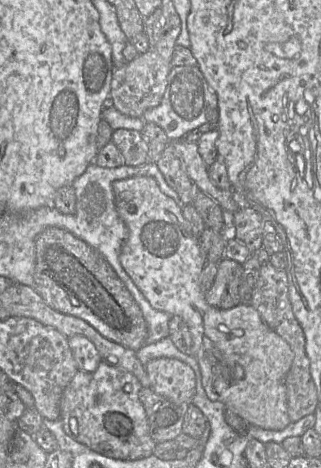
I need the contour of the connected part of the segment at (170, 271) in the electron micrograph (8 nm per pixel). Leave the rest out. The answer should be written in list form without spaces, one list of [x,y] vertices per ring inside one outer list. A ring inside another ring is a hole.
[[[133,176],[116,180],[112,183],[112,189],[117,213],[128,229],[127,239],[119,255],[120,263],[154,309],[170,316],[179,316],[188,325],[193,339],[193,356],[199,364],[202,385],[208,398],[222,402],[249,425],[266,430],[285,429],[291,423],[285,386],[285,379],[294,359],[289,344],[262,320],[250,304],[218,309],[206,302],[205,293],[200,286],[205,259],[199,238],[183,217],[182,209],[161,191],[154,178]]]

